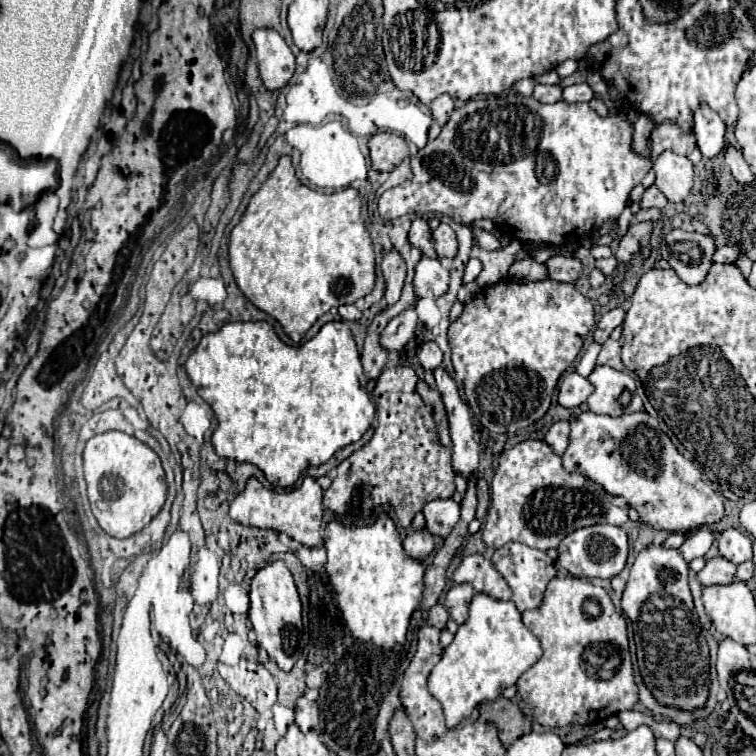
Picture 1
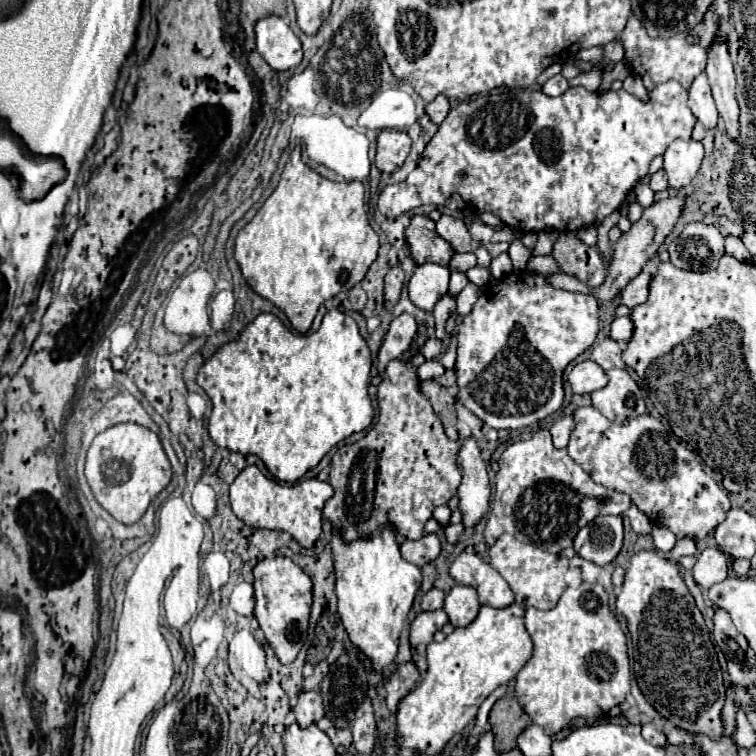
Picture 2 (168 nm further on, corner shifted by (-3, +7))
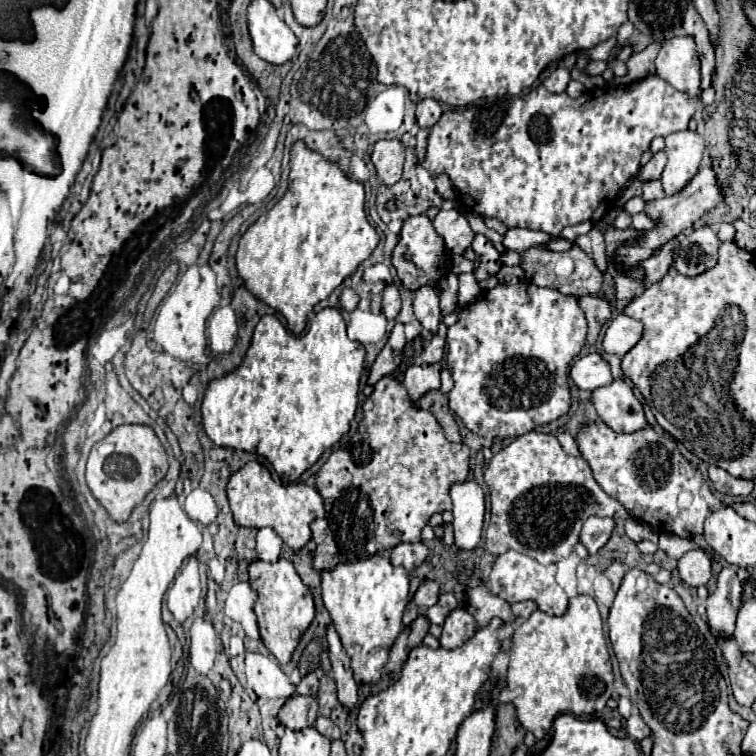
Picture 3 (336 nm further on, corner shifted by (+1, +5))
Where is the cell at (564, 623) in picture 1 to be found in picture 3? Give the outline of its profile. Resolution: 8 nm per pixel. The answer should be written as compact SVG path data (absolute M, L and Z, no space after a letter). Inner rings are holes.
M578 594L570 598L568 610L562 616L548 616L542 610L534 610L528 620L524 620L512 636L512 644L508 650L508 674L506 674L506 686L514 694L512 704L516 706L518 720L522 726L532 732L536 738L544 738L552 722L560 714L572 714L578 718L584 716L594 716L596 712L604 710L606 702L612 696L612 684L614 684L614 674L612 674L612 662L602 630L602 618L596 606L596 600L588 594Z

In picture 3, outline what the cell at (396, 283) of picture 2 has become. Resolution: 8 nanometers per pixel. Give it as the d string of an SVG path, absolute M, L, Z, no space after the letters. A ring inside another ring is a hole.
M386 284L384 296L382 296L382 312L386 314L388 320L394 320L396 314L400 312L400 294L394 284Z

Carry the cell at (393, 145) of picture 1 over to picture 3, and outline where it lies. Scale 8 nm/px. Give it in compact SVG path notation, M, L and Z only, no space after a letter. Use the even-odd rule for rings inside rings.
M378 140L372 152L372 164L376 166L376 174L384 184L394 184L402 176L404 164L404 146L400 140Z

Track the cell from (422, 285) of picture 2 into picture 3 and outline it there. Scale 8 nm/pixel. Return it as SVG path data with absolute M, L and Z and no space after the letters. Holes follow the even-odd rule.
M420 286L418 290L414 290L414 316L430 332L438 330L438 324L442 318L438 302L440 302L440 296L438 296L436 288Z

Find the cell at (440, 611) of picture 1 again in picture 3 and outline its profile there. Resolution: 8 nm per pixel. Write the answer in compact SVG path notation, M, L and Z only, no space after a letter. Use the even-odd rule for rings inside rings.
M424 580L418 592L414 594L414 602L420 610L426 610L438 602L438 584L432 580Z

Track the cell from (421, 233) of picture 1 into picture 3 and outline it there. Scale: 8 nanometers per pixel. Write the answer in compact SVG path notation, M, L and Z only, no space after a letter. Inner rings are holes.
M426 214L410 216L408 220L404 220L404 226L400 230L398 246L394 248L394 254L392 254L392 264L398 270L398 276L402 278L402 284L408 290L416 290L424 284L430 284L430 286L436 288L438 282L448 272L448 260L450 260L450 254L446 252L444 240L434 230L434 226L432 226L432 222L428 220Z

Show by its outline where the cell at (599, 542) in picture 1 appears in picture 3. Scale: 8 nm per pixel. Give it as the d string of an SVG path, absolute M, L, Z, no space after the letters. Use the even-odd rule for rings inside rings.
M592 516L588 522L584 522L582 532L580 532L580 542L588 550L588 554L596 554L608 540L614 530L614 520L612 518L602 518L602 516Z

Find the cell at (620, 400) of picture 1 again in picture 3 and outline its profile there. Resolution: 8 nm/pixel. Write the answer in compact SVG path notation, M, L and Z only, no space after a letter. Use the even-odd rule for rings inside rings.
M616 378L604 388L596 388L592 392L592 404L600 420L604 420L614 432L634 432L646 426L640 400L622 378Z

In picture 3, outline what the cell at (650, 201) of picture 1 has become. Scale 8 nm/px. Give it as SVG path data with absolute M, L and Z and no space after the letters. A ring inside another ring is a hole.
M656 152L656 154L652 156L652 160L640 168L640 172L638 172L640 182L660 180L660 174L662 174L662 170L664 170L664 164L666 164L666 154L664 154L664 152Z

